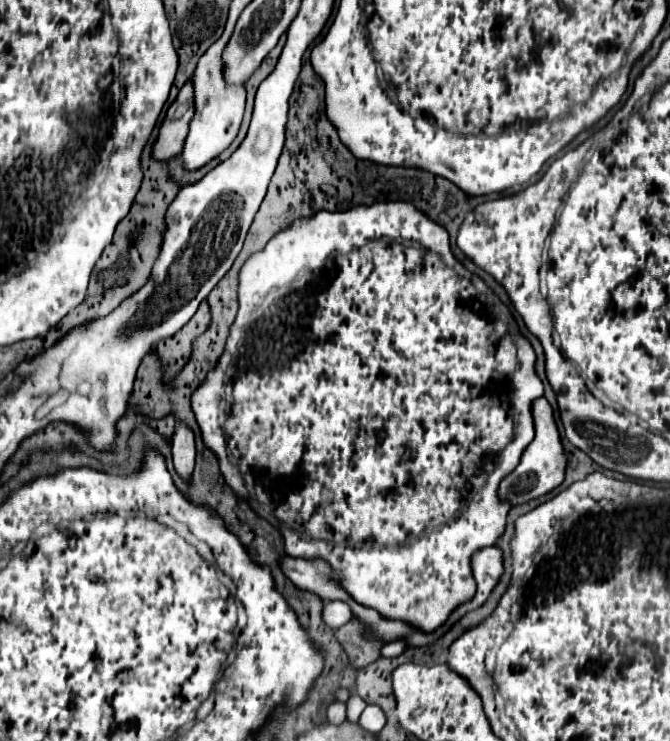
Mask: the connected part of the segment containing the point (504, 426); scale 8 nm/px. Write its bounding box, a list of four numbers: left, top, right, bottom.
[193,201,543,631]

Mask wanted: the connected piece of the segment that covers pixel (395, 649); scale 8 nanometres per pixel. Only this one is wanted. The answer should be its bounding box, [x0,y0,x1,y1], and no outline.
[381,640,407,658]

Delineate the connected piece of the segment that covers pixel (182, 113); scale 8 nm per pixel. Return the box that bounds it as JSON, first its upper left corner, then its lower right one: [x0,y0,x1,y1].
[151,83,195,161]

